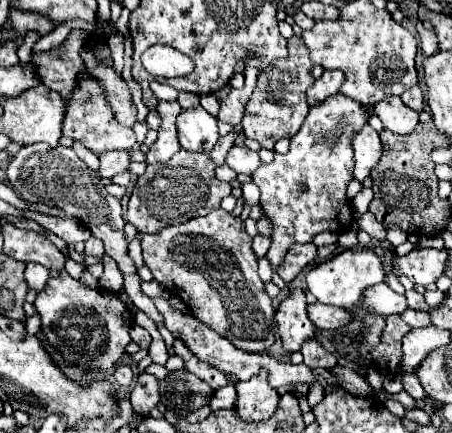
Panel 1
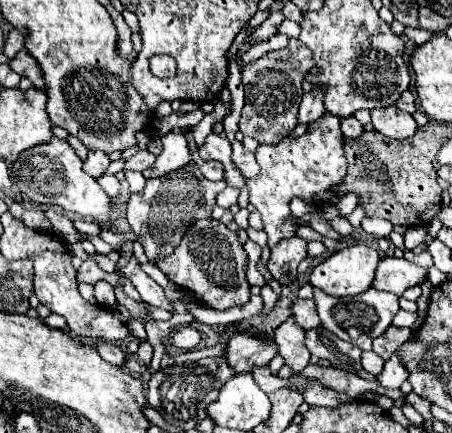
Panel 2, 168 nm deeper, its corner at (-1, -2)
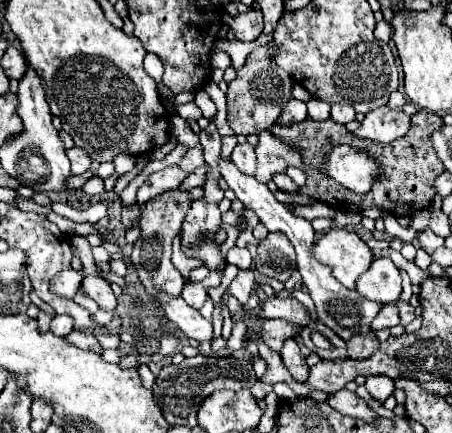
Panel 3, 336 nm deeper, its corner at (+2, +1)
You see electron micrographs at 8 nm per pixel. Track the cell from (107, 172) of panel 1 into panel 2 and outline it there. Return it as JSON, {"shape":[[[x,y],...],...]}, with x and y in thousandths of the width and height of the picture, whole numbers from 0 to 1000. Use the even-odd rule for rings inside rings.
{"shape":[[[197,349],[192,372],[184,376],[184,390],[201,404],[201,409],[223,409],[232,400],[232,390],[241,386],[246,367],[237,353],[228,349]]]}

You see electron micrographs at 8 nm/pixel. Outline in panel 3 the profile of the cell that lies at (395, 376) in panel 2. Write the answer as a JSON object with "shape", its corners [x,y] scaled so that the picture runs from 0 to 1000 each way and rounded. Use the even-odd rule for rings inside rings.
{"shape":[[[814,868],[810,873],[810,901],[819,915],[836,928],[850,928],[872,905],[872,878],[854,868]]]}

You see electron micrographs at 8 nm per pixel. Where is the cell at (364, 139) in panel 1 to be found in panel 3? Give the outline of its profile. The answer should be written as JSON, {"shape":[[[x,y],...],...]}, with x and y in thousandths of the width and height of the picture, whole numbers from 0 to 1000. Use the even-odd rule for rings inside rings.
{"shape":[[[735,240],[735,277],[748,286],[765,286],[783,277],[788,259],[770,240]]]}

